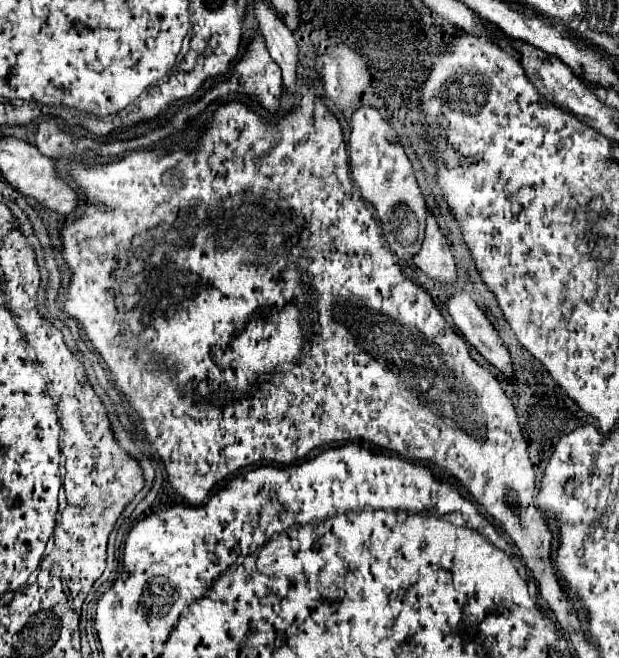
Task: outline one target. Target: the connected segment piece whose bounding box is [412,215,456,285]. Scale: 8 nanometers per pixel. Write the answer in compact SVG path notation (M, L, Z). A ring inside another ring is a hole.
M428 215L428 229L424 239L424 249L414 257L414 267L426 273L430 279L452 285L456 283L456 263L448 249L448 243L432 215Z

